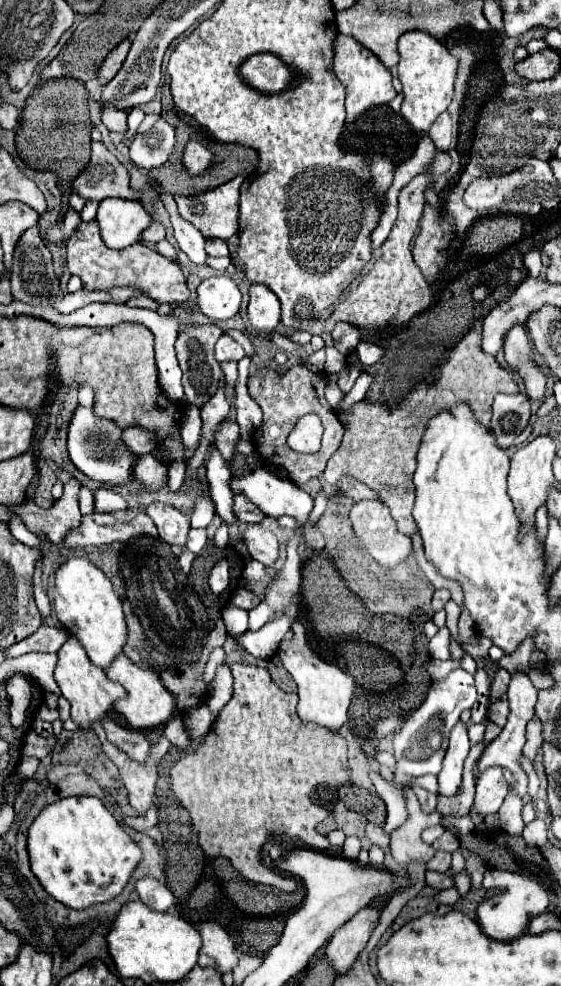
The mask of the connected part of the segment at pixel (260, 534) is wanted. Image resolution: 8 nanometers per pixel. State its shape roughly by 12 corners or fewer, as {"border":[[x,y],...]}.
{"border":[[252,524],[244,542],[254,560],[274,566],[278,560],[276,536]]}

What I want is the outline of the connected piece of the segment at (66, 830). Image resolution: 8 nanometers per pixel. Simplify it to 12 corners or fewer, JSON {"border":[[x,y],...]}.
{"border":[[94,796],[28,830],[44,890],[72,910],[114,900],[142,848]]}

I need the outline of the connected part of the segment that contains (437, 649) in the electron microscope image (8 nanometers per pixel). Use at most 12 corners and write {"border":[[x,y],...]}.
{"border":[[448,628],[428,644],[430,656],[438,660],[450,658]]}

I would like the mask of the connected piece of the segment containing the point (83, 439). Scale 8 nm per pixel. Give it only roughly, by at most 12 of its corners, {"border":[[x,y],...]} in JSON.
{"border":[[76,408],[70,460],[100,484],[130,480],[122,428]]}

